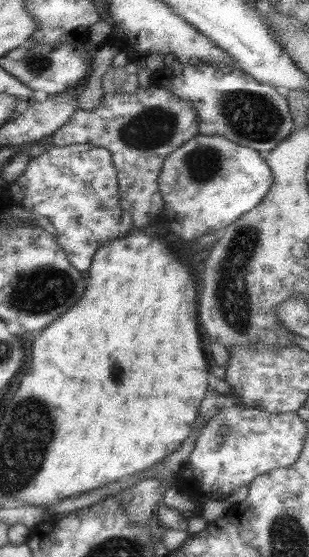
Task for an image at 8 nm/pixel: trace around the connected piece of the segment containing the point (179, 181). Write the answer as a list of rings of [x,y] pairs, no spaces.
[[[198,134],[165,157],[158,184],[164,202],[163,213],[158,218],[167,221],[165,225],[169,227],[171,235],[183,241],[196,241],[203,235],[213,234],[213,231],[221,227],[228,227],[230,223],[260,205],[273,185],[273,176],[267,160],[257,150],[232,143],[219,135]]]

